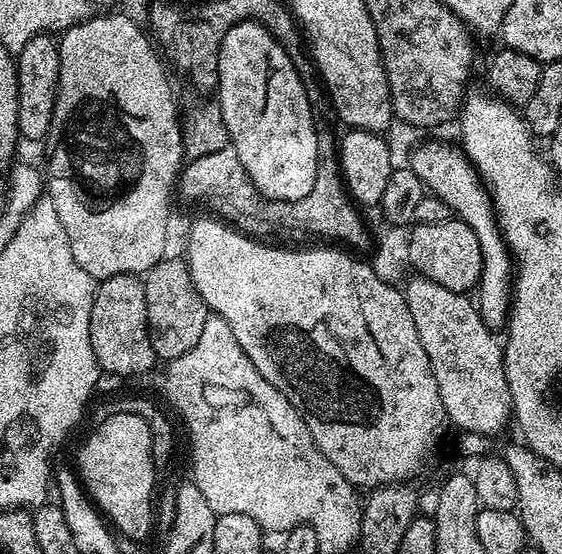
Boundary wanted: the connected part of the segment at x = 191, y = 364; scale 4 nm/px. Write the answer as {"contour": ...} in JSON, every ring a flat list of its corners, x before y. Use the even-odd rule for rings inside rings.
{"contour":[[216,314,207,315,204,330,200,339,188,354,180,354,180,358,169,361,166,368,166,392,172,403,178,407,186,428,190,431,190,444,194,447,194,483,208,498,208,506,218,516,224,514,248,514,267,533,290,532,301,524,307,524,311,533,322,530,320,510,328,504,334,508,354,508,359,497,350,493,352,485,349,480,342,479,331,464,327,464,325,456,312,453,312,441,309,432,304,430,300,414,252,366,248,354,236,342,236,334]]}

